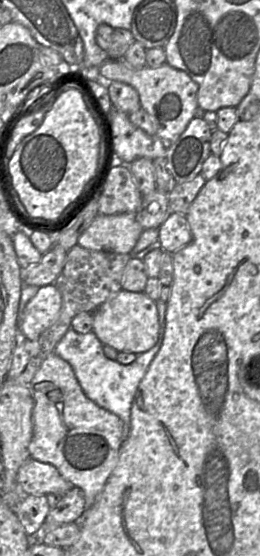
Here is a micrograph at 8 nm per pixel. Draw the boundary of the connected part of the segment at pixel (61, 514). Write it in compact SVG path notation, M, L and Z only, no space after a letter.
M73 486L57 506L51 508L45 519L44 527L47 531L47 529L53 529L63 524L79 522L84 512L84 492L80 488Z

